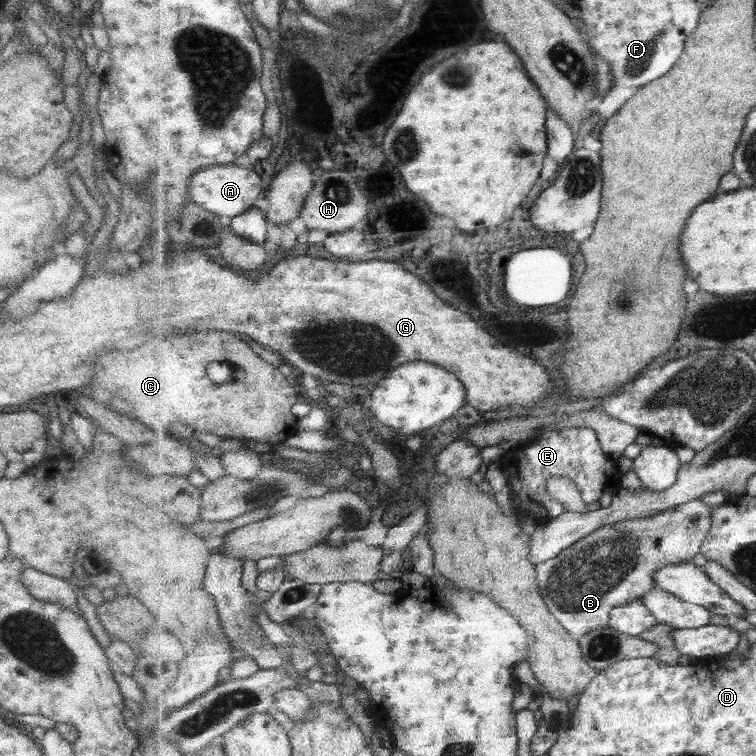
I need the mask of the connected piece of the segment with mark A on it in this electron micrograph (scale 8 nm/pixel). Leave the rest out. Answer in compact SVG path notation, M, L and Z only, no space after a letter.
M240 162L213 165L203 168L192 176L189 200L221 218L232 220L261 205L265 193L265 182L266 180L261 178L259 170L241 165Z

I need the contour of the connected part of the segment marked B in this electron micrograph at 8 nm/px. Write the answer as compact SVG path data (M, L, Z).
M697 499L671 508L655 516L625 520L578 540L555 558L536 566L538 583L546 605L558 617L558 621L576 638L583 637L597 628L610 624L610 614L615 607L642 600L642 596L657 588L654 572L668 564L689 561L700 553L702 544L710 534L713 523L712 507Z

